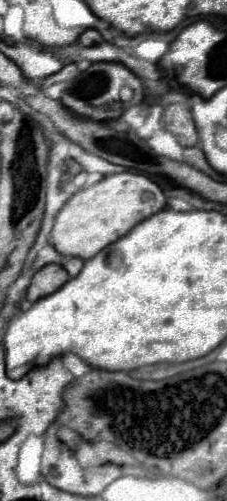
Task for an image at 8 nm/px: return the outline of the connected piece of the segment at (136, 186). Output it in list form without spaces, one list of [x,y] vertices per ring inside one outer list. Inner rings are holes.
[[[131,171],[115,173],[91,187],[77,191],[65,203],[61,213],[55,217],[49,241],[61,255],[89,259],[107,245],[111,245],[113,241],[125,237],[129,229],[133,229],[135,225],[139,225],[141,221],[145,221],[153,213],[159,213],[165,207],[167,197],[163,195],[163,189],[155,181],[141,173]]]

